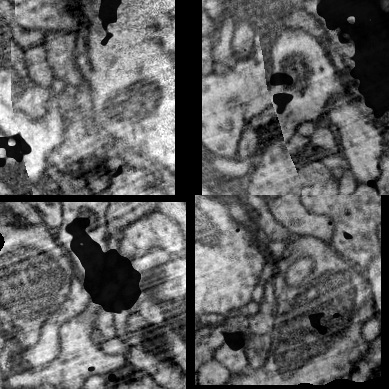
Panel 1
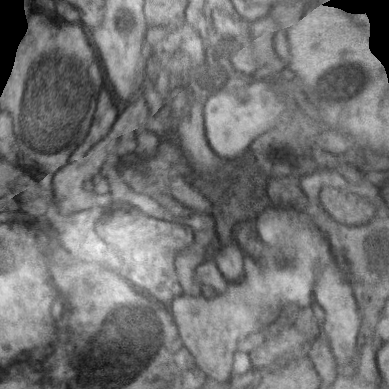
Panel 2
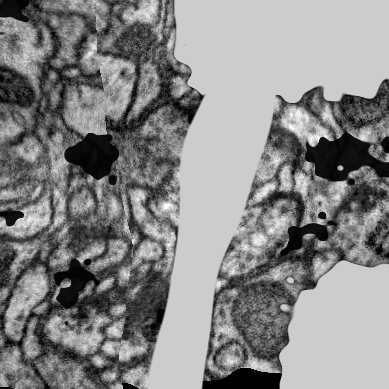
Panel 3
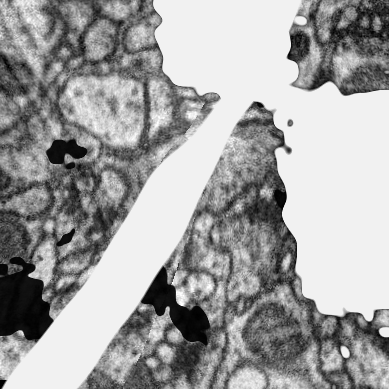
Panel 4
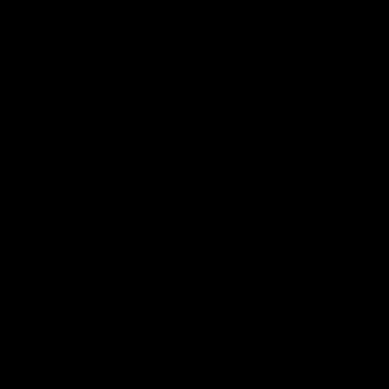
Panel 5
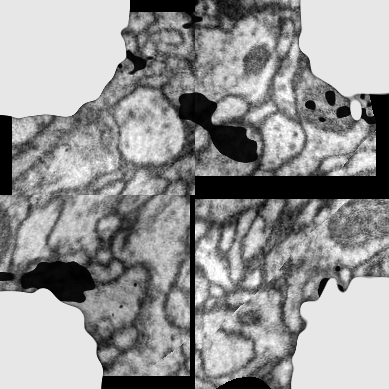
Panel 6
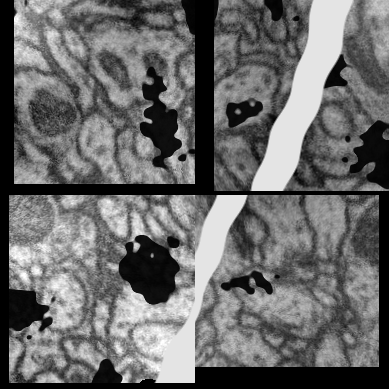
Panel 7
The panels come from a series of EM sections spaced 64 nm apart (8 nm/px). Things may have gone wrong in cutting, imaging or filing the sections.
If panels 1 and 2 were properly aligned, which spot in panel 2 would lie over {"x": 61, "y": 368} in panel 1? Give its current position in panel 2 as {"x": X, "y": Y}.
{"x": 55, "y": 208}

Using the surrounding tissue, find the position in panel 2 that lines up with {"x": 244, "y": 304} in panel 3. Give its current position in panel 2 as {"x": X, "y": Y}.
{"x": 152, "y": 328}

